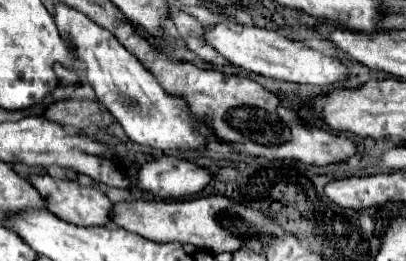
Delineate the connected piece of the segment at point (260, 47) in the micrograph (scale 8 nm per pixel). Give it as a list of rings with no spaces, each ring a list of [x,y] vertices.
[[[226,18],[214,26],[204,28],[204,42],[208,42],[216,52],[220,52],[230,64],[262,76],[280,78],[288,82],[302,82],[302,84],[320,84],[320,86],[334,82],[340,84],[346,80],[346,66],[338,58],[324,56],[302,42],[288,40],[278,32],[260,26],[244,26]]]

